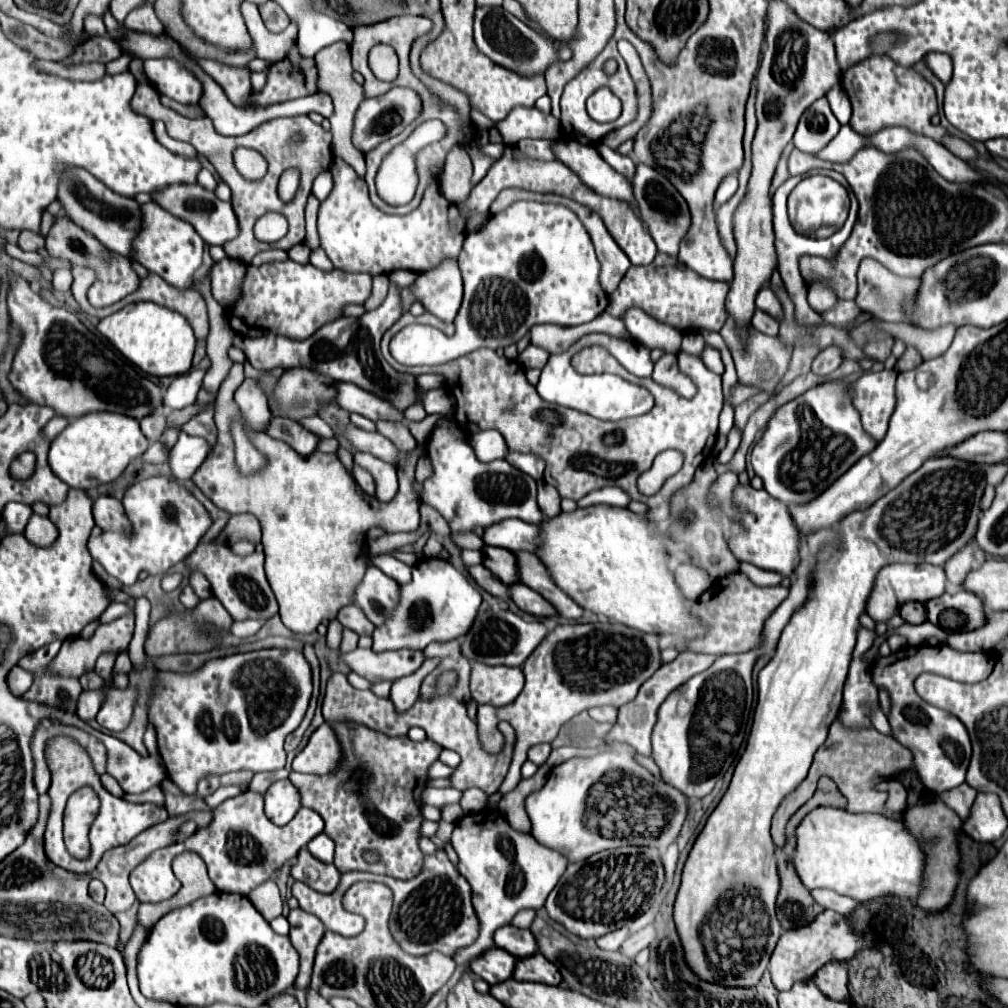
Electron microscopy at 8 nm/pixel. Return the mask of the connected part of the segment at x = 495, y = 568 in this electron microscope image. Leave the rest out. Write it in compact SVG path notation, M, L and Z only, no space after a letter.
M485 547L483 555L485 555L483 565L491 569L491 573L495 573L495 577L499 577L505 585L511 587L519 583L519 565L511 551L499 547Z

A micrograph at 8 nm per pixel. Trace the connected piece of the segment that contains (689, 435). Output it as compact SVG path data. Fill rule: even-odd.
M405 313L383 335L381 351L387 363L393 369L411 373L411 375L443 373L447 379L447 389L451 389L451 393L457 399L455 421L459 423L459 427L465 433L473 433L475 429L497 429L505 437L507 447L511 451L523 451L523 453L533 451L541 455L547 463L545 481L551 483L563 499L579 501L595 489L617 485L625 489L635 501L647 503L651 507L647 517L655 523L661 523L671 515L671 497L693 481L695 469L699 465L697 457L703 453L705 445L707 445L707 453L711 453L717 441L717 423L719 423L719 413L723 409L723 387L721 387L721 375L709 371L705 363L699 359L705 349L705 341L699 333L685 333L679 349L681 373L695 383L697 387L695 397L685 399L675 389L655 383L653 379L639 379L635 375L629 375L631 383L645 387L655 397L655 407L649 413L633 419L599 421L587 413L567 409L555 403L545 403L537 395L535 387L527 381L523 367L517 361L497 355L497 351L493 349L477 349L469 355L457 357L437 367L405 367L401 363L395 363L395 359L389 353L391 335L395 335L397 331L401 331L411 323L431 325L441 329L445 335L453 335L453 323L443 323L431 313L423 313L419 317ZM689 355L695 355L695 357L689 357ZM665 449L677 449L683 453L685 461L681 471L669 477L657 495L651 495L651 497L641 495L637 489L639 475L645 473L653 465L653 459Z

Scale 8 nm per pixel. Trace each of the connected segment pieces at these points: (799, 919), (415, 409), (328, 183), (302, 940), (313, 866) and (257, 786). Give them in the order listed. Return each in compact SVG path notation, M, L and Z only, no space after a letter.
M795 835L789 837L789 845L777 849L777 863L779 863L779 877L781 877L781 891L777 897L777 919L785 931L809 925L823 907L811 897L807 887L801 883L795 867L793 855L787 855L795 847Z
M417 403L417 405L411 405L407 411L405 411L405 423L413 423L413 421L423 421L425 417L427 417L427 413L425 413L425 409Z
M325 171L325 173L321 173L321 175L315 179L315 183L313 183L313 195L315 195L319 201L325 201L327 195L331 193L331 189L333 189L333 177L331 177L329 171Z
M293 909L287 919L291 925L289 939L301 957L301 971L297 975L295 985L305 989L305 987L309 987L315 951L325 935L325 927L321 925L321 921L315 915L309 915L303 909Z
M307 849L299 851L297 863L293 865L291 875L295 877L295 881L305 883L319 893L335 891L341 881L341 873L335 869L335 865L325 865L317 861Z
M279 769L279 771L271 771L271 773L257 773L257 775L251 779L249 789L263 795L277 779L285 779L285 777L289 777L289 771L287 771L287 769Z

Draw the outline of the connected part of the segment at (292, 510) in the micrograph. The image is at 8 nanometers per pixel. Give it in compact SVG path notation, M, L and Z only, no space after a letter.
M233 363L215 399L215 423L219 429L217 445L199 467L193 481L227 513L253 513L261 521L265 571L279 603L281 621L293 633L307 635L313 633L323 619L335 619L339 607L353 603L355 585L363 579L368 567L363 545L369 527L383 527L389 533L411 533L419 529L419 499L413 493L411 483L423 447L409 453L407 467L399 471L399 493L391 503L379 503L375 497L363 493L337 455L315 451L305 459L287 443L277 441L267 433L257 433L255 445L269 457L269 465L263 473L243 477L237 471L229 435L231 421L239 417L233 393L243 379L243 365Z

